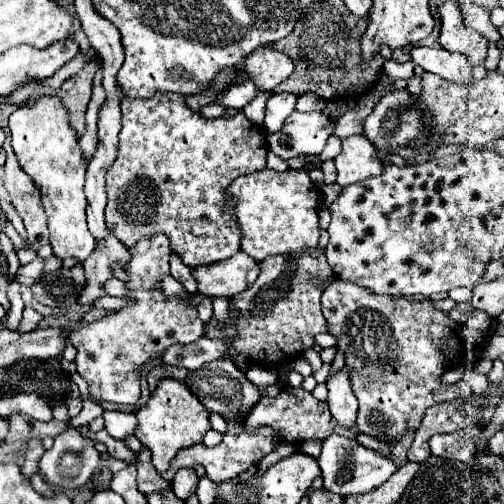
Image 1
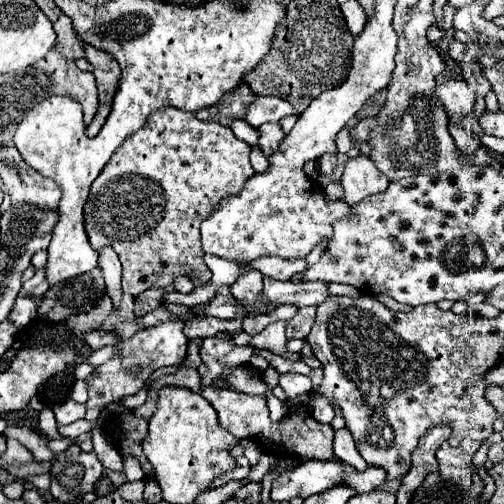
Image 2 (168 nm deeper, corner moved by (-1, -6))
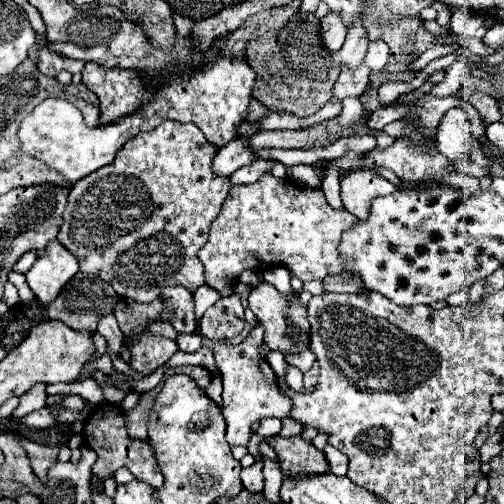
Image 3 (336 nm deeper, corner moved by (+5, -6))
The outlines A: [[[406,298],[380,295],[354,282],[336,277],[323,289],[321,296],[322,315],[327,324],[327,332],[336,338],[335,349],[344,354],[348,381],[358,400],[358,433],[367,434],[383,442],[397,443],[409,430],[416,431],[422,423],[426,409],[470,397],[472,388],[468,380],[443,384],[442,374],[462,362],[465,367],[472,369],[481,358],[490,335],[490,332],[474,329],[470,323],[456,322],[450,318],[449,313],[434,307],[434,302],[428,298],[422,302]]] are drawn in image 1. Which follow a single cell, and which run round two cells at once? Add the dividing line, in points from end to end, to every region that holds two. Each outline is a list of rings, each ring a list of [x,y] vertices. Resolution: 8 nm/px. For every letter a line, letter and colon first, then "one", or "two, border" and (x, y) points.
A: one

